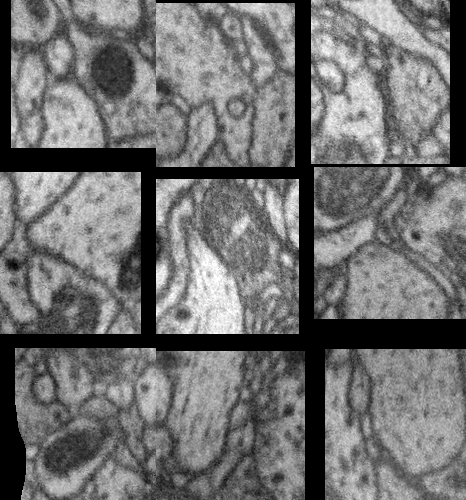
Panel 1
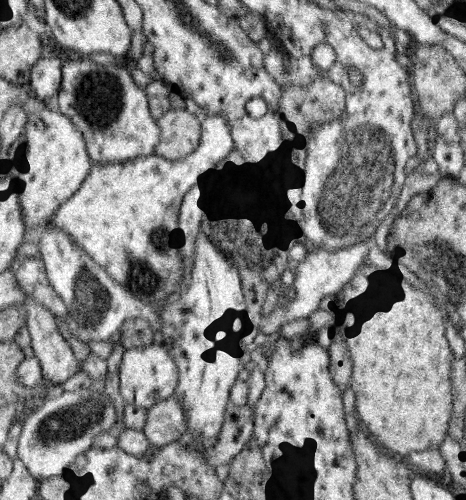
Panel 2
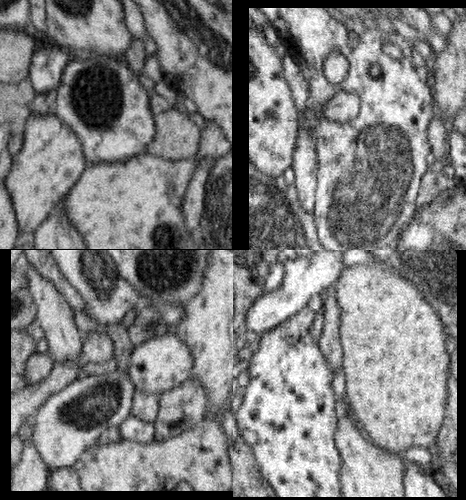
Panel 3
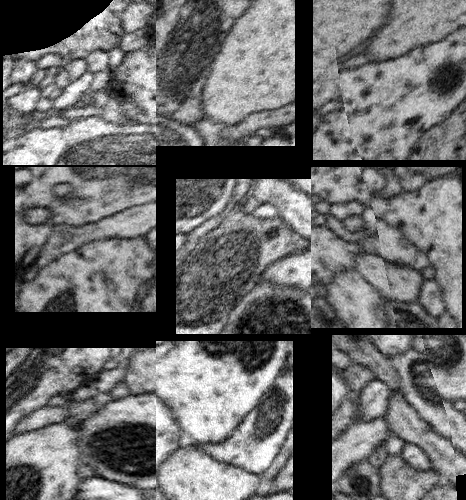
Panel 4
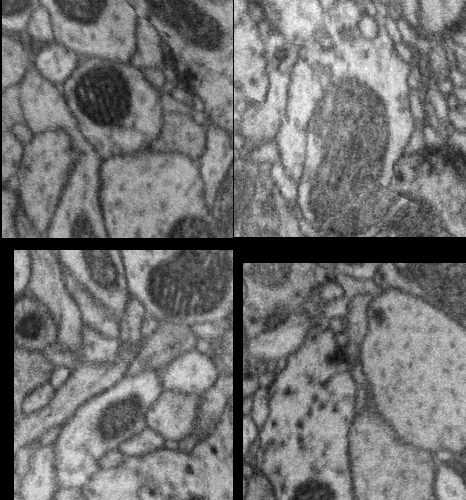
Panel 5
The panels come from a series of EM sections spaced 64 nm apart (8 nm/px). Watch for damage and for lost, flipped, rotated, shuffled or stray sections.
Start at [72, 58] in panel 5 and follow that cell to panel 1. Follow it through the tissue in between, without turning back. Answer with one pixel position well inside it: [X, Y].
[59, 53]

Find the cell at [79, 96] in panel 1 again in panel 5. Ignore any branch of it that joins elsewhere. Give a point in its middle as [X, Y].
[48, 161]

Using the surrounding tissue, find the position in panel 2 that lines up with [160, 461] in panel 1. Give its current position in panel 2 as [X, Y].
[166, 437]

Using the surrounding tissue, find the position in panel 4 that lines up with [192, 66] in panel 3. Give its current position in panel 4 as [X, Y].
[69, 365]

